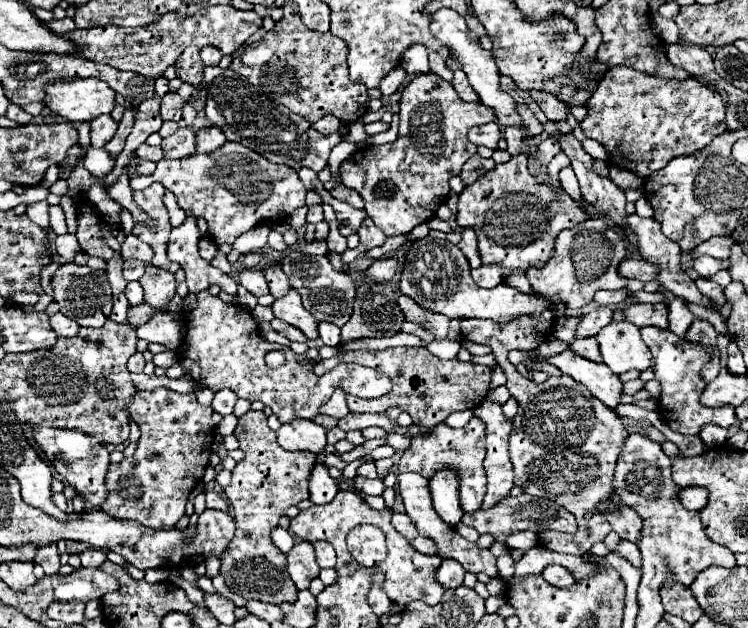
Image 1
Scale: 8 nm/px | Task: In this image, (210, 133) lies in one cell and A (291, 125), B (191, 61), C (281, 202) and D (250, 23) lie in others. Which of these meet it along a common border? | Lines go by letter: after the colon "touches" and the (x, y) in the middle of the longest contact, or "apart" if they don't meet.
A: touches (221, 130)
B: apart
C: touches (212, 150)
D: apart

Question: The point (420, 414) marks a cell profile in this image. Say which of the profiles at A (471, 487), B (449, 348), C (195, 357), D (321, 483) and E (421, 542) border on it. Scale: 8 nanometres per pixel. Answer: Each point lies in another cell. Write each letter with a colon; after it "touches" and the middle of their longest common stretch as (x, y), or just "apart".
A: touches (437, 424)
B: touches (438, 356)
C: touches (363, 366)
D: apart
E: apart

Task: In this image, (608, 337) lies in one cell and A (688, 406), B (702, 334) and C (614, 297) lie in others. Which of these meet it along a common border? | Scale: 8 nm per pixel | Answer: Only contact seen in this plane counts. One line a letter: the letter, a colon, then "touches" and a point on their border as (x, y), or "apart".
A: touches (647, 347)
B: apart
C: apart

